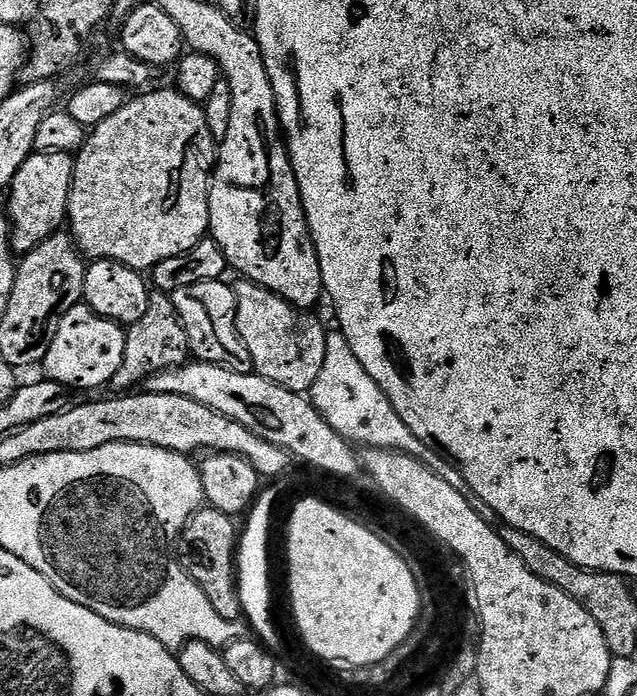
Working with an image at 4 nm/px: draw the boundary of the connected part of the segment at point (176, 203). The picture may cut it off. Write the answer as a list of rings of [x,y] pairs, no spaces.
[[[148,90],[143,94],[133,95],[136,97],[129,104],[122,105],[117,112],[109,111],[104,117],[102,126],[91,129],[90,135],[84,141],[83,148],[75,153],[76,166],[66,221],[72,239],[75,240],[89,261],[113,260],[114,262],[122,262],[122,266],[130,266],[135,272],[141,274],[156,268],[158,262],[166,262],[166,258],[178,258],[178,254],[186,254],[186,250],[194,250],[194,246],[198,246],[198,242],[209,235],[210,202],[208,199],[210,198],[212,177],[216,171],[218,159],[218,142],[214,138],[214,134],[210,132],[210,122],[203,107],[197,101],[186,98],[178,90],[172,90],[172,92],[152,91]]]

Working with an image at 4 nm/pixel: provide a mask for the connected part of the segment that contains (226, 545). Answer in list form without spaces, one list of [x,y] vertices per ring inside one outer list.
[[[211,506],[201,507],[200,511],[189,520],[182,533],[182,563],[184,568],[202,586],[210,606],[222,614],[222,618],[240,620],[245,615],[237,588],[237,521],[225,512]]]

